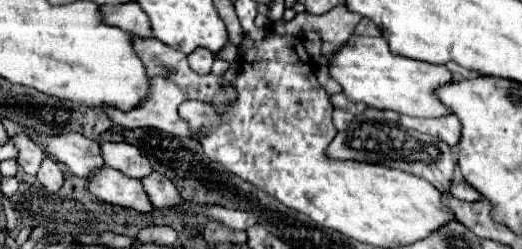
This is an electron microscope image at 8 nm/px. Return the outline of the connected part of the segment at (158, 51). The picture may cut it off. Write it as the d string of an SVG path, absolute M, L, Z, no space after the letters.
M134 36L134 44L136 44L136 52L140 54L140 58L144 60L144 66L148 70L148 78L152 82L152 92L148 96L146 102L142 102L140 108L132 110L132 112L120 112L120 110L108 110L104 108L104 112L108 114L110 120L114 120L116 124L124 126L124 128L156 128L162 130L166 134L172 136L184 136L184 138L194 138L190 134L188 122L184 122L178 116L178 106L186 100L200 100L206 104L212 104L216 110L224 112L234 100L236 100L236 90L232 86L232 82L224 80L222 76L214 76L214 74L206 74L200 76L196 74L186 60L186 54L180 54L178 50L172 50L170 46L164 46L164 42L156 40L156 38L138 38Z

